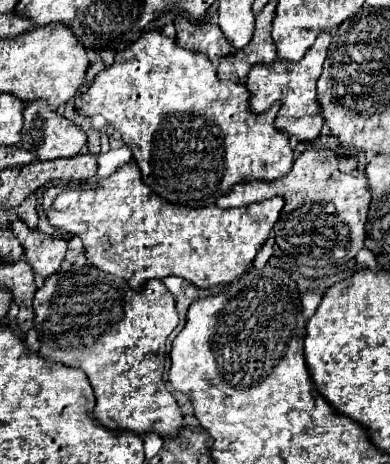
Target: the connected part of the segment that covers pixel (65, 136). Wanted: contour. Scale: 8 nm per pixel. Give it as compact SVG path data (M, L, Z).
M34 100L24 108L24 128L22 128L22 140L20 146L28 148L30 152L36 152L38 160L56 160L56 158L70 158L86 150L88 138L86 132L82 132L74 122L58 114L54 108L48 106L44 100Z

